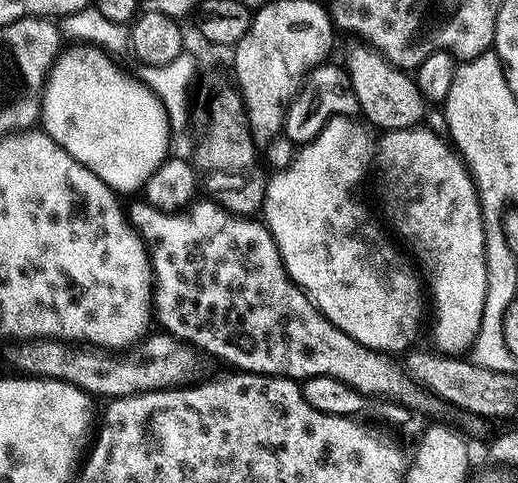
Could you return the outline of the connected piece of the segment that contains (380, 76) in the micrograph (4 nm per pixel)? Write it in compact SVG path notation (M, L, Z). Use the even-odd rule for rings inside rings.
M364 50L357 52L347 63L349 81L355 90L360 113L370 125L392 130L395 128L415 128L422 123L427 102L417 89L416 79L408 71L389 63L380 52Z

